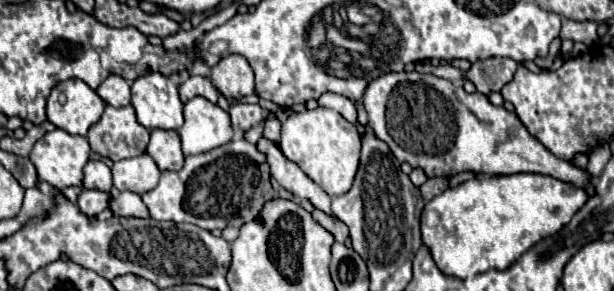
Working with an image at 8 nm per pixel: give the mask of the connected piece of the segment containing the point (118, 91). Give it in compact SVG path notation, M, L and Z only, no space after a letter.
M111 74L99 88L97 94L111 106L129 106L131 88L129 82L117 74Z

